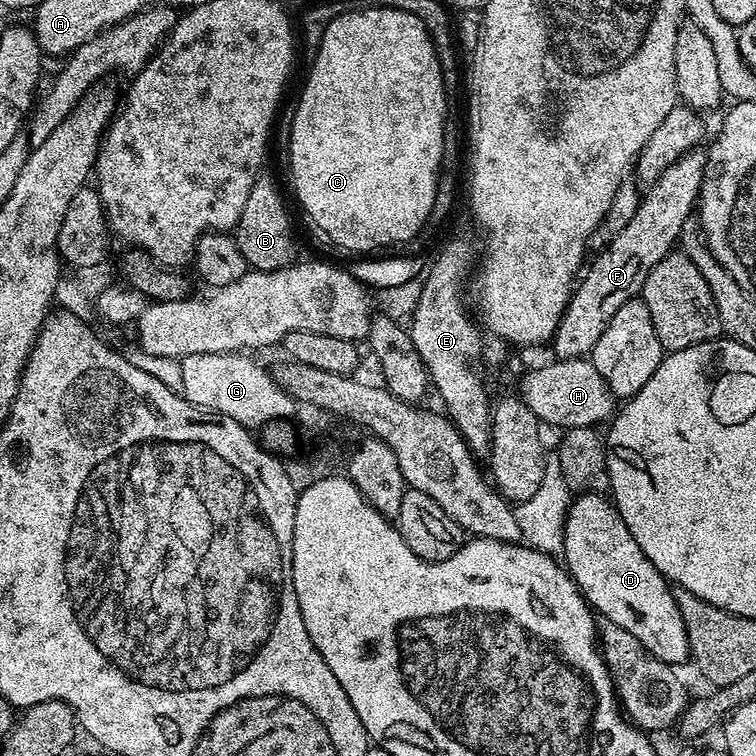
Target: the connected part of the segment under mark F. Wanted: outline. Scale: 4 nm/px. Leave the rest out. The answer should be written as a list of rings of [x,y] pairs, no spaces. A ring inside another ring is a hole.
[[[697,146],[682,154],[682,158],[674,161],[641,197],[638,210],[634,218],[630,218],[626,230],[620,231],[608,248],[595,253],[596,261],[587,265],[582,279],[573,287],[568,308],[551,338],[551,355],[555,359],[583,360],[591,357],[594,346],[598,346],[598,338],[602,338],[606,326],[610,326],[610,318],[614,318],[626,302],[643,293],[650,270],[654,270],[654,266],[658,266],[658,262],[677,247],[684,226],[697,207],[707,164],[708,153],[703,147]]]

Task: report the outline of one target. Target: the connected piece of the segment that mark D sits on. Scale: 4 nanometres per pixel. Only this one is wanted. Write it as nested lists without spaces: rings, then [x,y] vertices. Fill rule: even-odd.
[[[585,492],[575,497],[576,501],[568,504],[568,517],[564,523],[564,554],[563,563],[568,569],[572,581],[580,587],[580,593],[589,605],[603,619],[614,622],[619,628],[624,628],[654,658],[673,666],[680,666],[683,660],[689,659],[688,635],[686,622],[682,620],[682,610],[678,610],[678,602],[674,598],[669,581],[665,580],[661,572],[642,554],[642,546],[634,542],[634,534],[622,522],[620,511],[607,495],[599,492]]]

